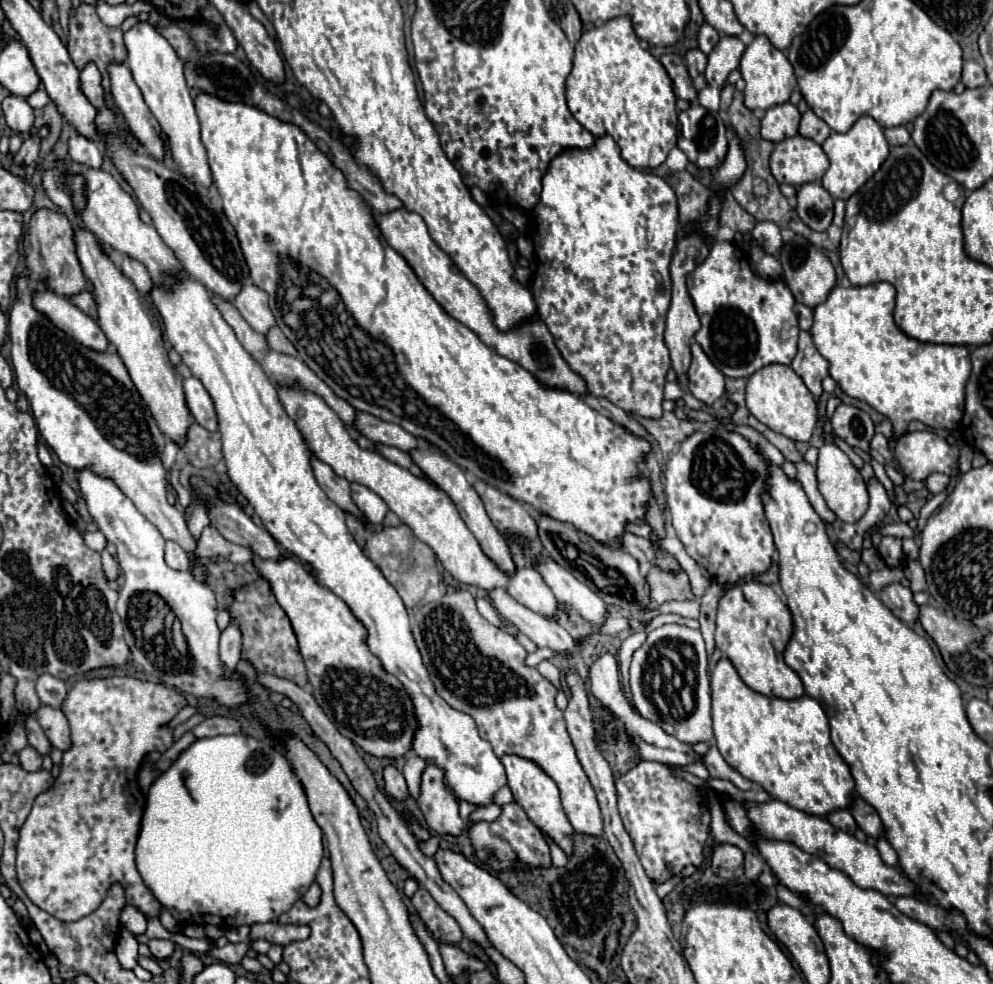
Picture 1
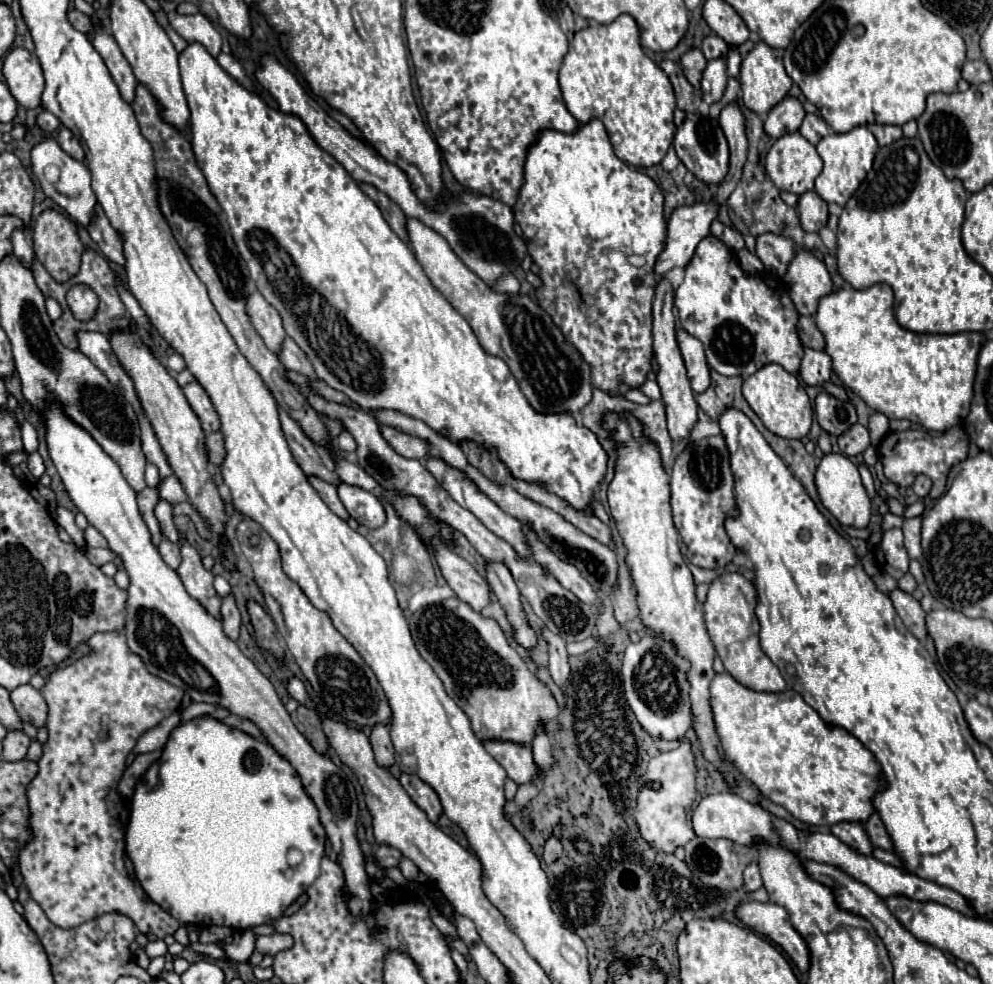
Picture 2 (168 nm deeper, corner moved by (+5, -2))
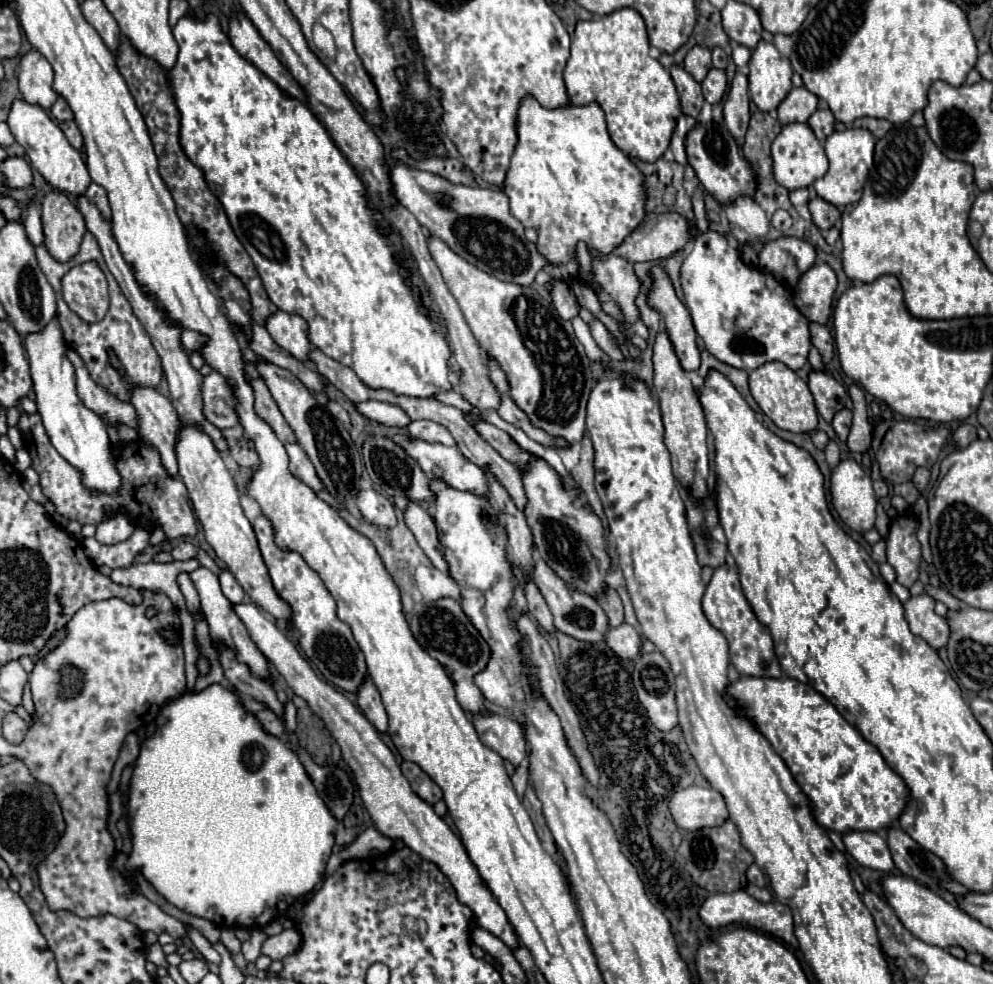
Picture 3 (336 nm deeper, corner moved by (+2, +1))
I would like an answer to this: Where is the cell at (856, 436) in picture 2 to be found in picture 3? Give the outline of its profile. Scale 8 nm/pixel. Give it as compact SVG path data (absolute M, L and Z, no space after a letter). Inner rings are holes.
M845 408L845 410L839 410L839 412L833 416L831 426L833 426L837 438L839 438L841 442L845 442L845 440L847 440L847 434L849 434L849 430L851 430L851 410L847 410L847 408Z

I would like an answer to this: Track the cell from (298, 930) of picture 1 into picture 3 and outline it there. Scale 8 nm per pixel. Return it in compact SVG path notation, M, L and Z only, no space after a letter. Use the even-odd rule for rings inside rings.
M291 928L291 930L283 930L277 936L269 936L261 948L261 954L269 956L271 960L283 960L285 956L297 952L297 948L301 946L301 934Z

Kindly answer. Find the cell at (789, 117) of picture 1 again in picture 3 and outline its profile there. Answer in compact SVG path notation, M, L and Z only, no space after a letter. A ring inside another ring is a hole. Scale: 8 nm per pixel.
M805 86L801 88L791 88L787 98L779 104L779 122L781 124L791 124L791 122L807 122L809 116L817 110L819 98L809 92Z

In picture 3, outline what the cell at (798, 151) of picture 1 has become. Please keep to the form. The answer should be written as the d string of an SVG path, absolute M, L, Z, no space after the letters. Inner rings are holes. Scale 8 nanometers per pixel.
M785 124L781 132L777 134L773 148L773 174L775 180L785 186L787 190L797 190L797 188L809 188L817 178L821 178L827 172L827 156L821 146L821 142L815 138L813 130L807 124Z

